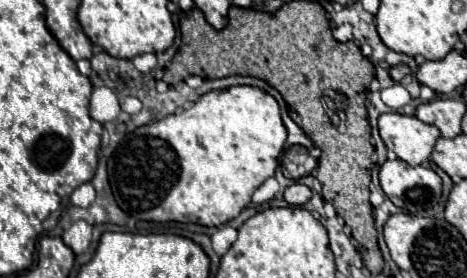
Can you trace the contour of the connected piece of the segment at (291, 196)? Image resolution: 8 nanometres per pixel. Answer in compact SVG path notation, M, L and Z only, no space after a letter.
M295 182L289 188L285 188L285 200L291 206L303 206L309 198L311 198L311 190L305 184Z

